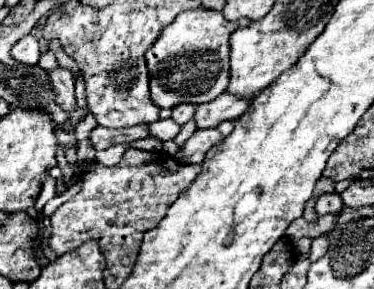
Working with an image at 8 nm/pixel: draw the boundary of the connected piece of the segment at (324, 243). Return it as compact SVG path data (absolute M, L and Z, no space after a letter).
M320 236L316 240L312 240L312 250L310 250L310 262L316 262L318 258L322 258L326 254L330 246L328 238L326 236Z

